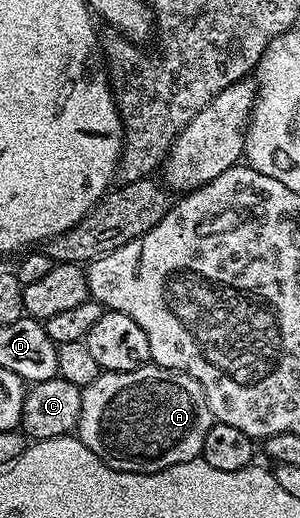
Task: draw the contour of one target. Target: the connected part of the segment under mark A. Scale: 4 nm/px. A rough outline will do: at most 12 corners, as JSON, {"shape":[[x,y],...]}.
{"shape":[[102,371],[75,433],[114,469],[198,460],[214,423],[194,377]]}

